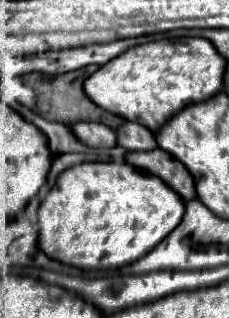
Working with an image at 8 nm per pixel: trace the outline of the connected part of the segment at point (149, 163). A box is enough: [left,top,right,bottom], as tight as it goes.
[127,149,197,201]

